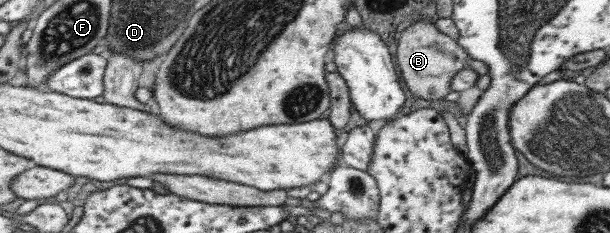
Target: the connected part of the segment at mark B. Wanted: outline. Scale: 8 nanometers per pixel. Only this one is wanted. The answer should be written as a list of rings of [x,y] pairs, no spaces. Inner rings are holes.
[[[416,21],[401,31],[394,63],[403,87],[422,99],[424,103],[432,103],[442,100],[452,91],[451,79],[457,72],[468,66],[470,59],[456,40],[445,36],[427,21]]]

